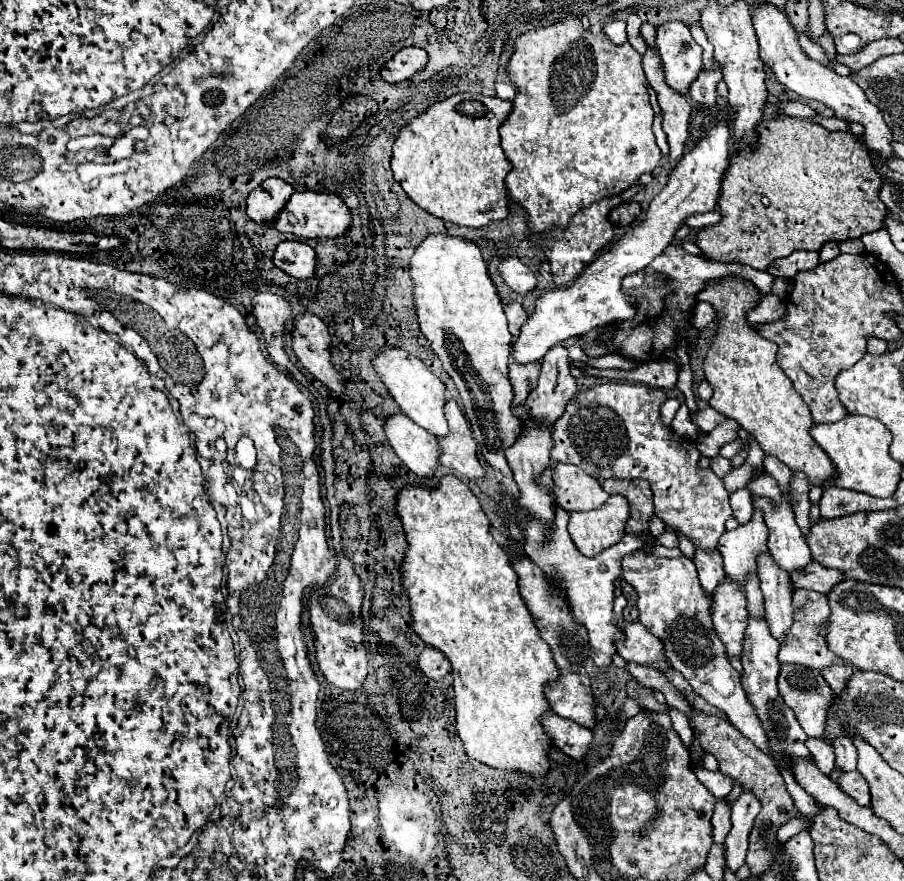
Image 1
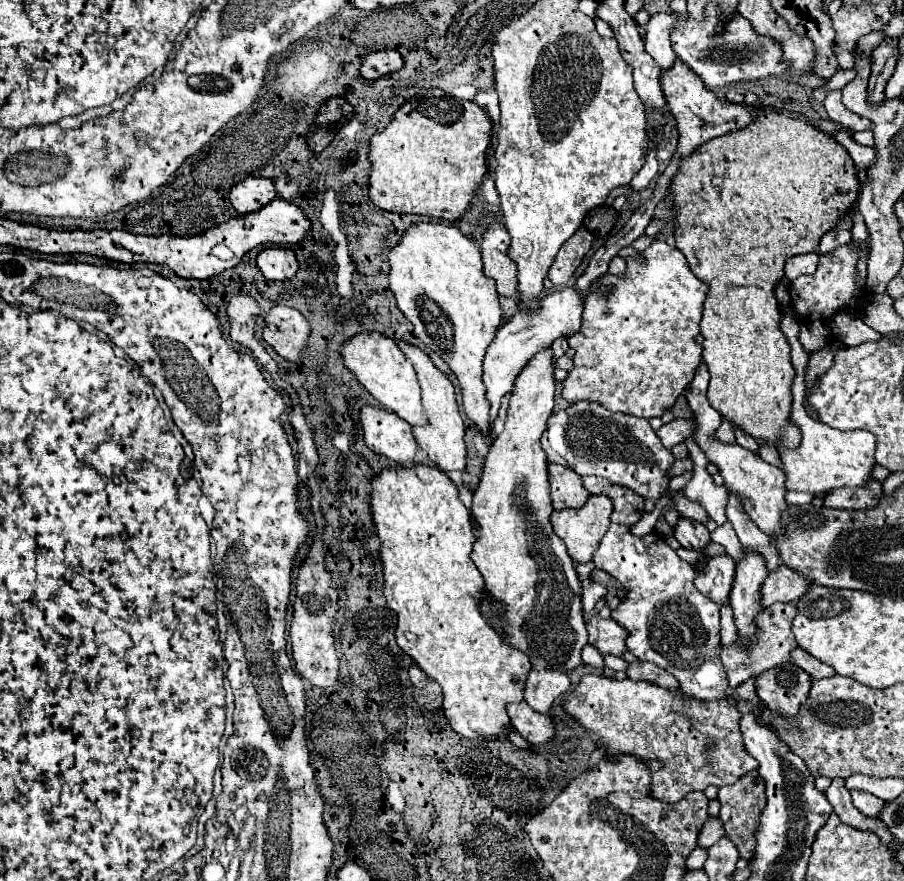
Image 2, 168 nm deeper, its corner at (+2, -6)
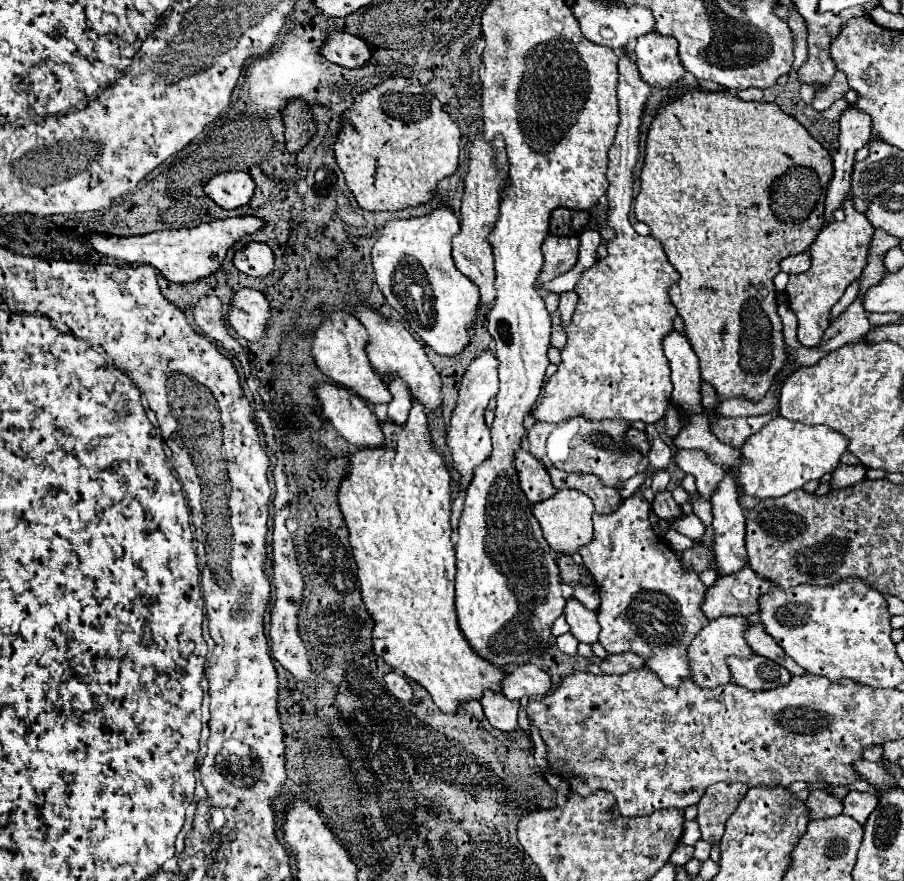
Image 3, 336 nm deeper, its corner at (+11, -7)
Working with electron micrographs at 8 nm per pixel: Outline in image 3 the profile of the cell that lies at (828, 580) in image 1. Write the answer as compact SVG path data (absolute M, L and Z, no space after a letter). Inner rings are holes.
M743 568L733 576L723 576L713 588L707 588L705 614L709 620L719 616L751 616L759 612L759 598L771 592L775 582L759 576L753 568Z

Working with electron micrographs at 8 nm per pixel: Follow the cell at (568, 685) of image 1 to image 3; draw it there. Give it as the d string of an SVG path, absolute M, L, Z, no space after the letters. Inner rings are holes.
M523 664L505 676L501 686L509 700L521 700L523 696L545 696L551 690L551 678L535 664Z

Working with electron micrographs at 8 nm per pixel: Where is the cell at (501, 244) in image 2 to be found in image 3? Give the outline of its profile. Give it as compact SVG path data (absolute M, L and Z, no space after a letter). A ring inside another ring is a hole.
M477 136L471 144L469 154L471 162L465 176L465 194L461 202L461 232L453 238L453 262L457 270L461 270L471 282L479 286L481 306L485 306L495 300L495 268L493 252L487 244L487 234L491 232L493 220L497 218L499 192L505 186L505 150L501 140L487 144L483 136Z

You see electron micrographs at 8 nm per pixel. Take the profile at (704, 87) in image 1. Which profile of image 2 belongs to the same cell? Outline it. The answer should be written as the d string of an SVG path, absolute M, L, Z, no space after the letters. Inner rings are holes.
M706 7L704 23L690 17L684 19L678 13L674 13L674 17L676 23L670 35L672 49L698 77L702 77L706 87L724 87L738 81L758 81L786 73L786 63L782 63L782 47L766 39L766 35L758 35L750 21L742 19L740 13L734 13L734 19L726 23L726 31L722 31L722 35L714 35L718 7Z

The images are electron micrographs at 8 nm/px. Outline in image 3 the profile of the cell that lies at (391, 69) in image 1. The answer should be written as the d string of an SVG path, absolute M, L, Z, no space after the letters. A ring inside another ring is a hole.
M337 32L333 38L329 38L323 44L321 54L329 62L339 64L339 66L349 68L349 70L363 68L373 60L373 54L371 54L369 46L361 38L345 34L345 32Z

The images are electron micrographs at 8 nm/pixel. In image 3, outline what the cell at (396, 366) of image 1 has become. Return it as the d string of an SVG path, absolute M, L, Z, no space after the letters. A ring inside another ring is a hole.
M333 312L323 320L319 330L315 332L311 352L313 352L315 364L319 366L319 370L325 376L329 376L333 382L349 388L351 392L365 398L373 406L389 404L393 400L393 394L389 392L387 384L375 374L371 362L369 362L369 356L365 352L367 344L369 344L369 332L355 316L351 316L347 312Z

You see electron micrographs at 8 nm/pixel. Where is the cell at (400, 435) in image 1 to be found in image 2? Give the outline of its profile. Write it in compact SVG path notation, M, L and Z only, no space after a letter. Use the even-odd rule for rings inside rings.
M364 405L358 411L364 443L378 455L386 455L398 465L412 465L416 455L416 441L410 425L392 411Z

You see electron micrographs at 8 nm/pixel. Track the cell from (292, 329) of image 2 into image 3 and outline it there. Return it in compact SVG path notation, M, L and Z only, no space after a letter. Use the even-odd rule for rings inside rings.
M243 288L235 294L233 310L227 320L241 338L249 342L259 342L267 334L271 312L273 310L261 292Z

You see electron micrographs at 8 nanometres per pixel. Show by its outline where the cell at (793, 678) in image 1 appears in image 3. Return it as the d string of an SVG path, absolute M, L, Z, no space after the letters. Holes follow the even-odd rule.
M751 656L749 660L729 658L729 670L733 682L747 690L773 690L785 686L791 680L787 668L775 664L765 656Z

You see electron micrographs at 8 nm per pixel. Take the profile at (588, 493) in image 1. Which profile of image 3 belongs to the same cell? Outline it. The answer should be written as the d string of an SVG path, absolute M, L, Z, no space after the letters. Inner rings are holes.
M527 450L517 452L517 472L519 472L521 488L533 504L547 500L557 492L547 468Z

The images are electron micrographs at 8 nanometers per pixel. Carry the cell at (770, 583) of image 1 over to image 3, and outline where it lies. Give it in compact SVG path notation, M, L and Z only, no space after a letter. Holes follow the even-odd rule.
M677 450L675 454L677 466L687 472L693 474L697 480L697 492L701 498L711 500L711 496L715 494L719 482L725 478L725 470L717 468L717 464L713 464L705 452L689 452L689 450Z

